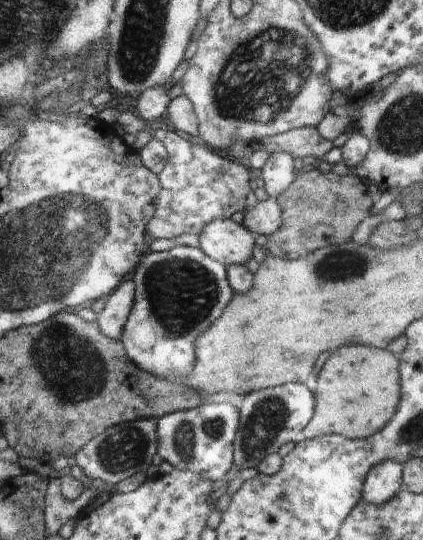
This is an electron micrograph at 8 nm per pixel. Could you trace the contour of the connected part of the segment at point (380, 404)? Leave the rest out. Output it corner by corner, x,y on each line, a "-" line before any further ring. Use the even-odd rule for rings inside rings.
359,344
341,346
325,362
325,366
319,374
319,380
321,382
317,382
317,388
315,388
315,402
317,402
315,416
302,430
305,438
335,432
335,434
341,434
345,438
363,438
365,440
371,434
379,432
379,428
383,428
393,418
393,414
397,410
401,394
399,362
387,350
379,350
379,348
371,348
371,346
359,346

